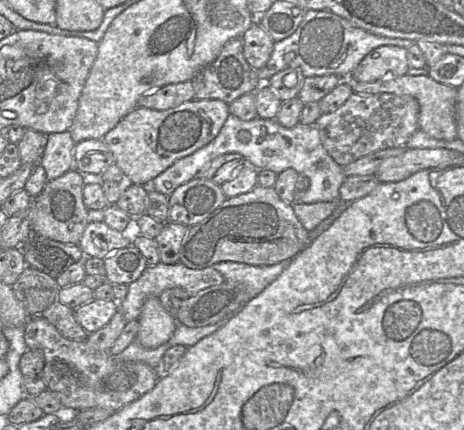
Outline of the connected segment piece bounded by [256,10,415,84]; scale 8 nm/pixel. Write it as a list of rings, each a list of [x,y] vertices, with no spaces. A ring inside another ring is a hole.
[[[308,10],[291,36],[274,43],[269,61],[256,72],[262,84],[286,69],[299,69],[305,78],[337,75],[348,79],[362,59],[374,49],[380,46],[398,46],[408,50],[414,43],[407,39],[375,35],[326,10]],[[291,52],[295,54],[295,58],[291,62],[286,62],[284,57]]]

